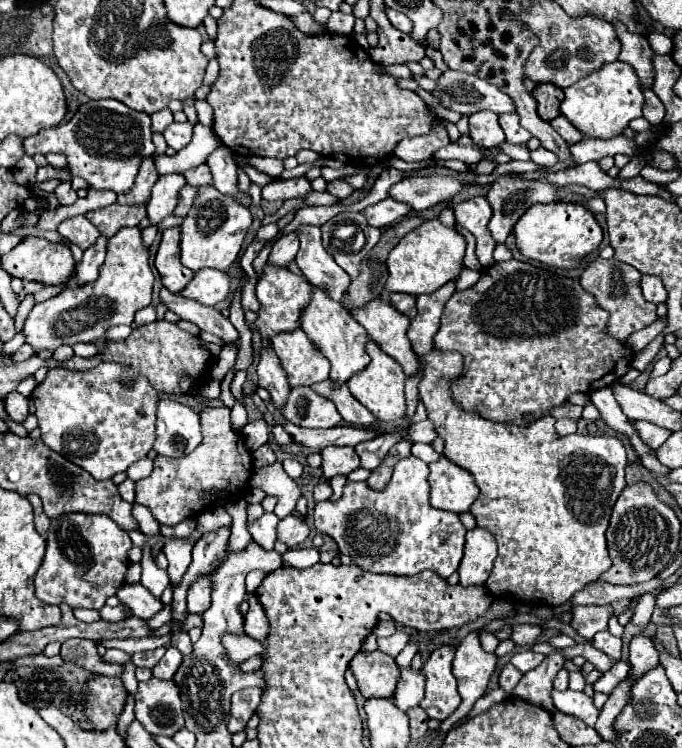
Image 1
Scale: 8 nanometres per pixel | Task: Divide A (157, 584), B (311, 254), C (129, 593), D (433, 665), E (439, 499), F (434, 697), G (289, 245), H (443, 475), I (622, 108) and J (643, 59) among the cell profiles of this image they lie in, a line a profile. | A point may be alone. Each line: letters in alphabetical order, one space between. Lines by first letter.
A
B
C
D F
E H
G
I
J

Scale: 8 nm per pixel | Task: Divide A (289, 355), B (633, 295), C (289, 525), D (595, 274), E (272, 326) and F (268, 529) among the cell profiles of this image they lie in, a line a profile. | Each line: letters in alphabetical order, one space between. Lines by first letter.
A
B D
C
E
F

